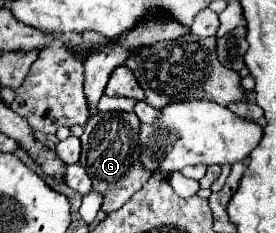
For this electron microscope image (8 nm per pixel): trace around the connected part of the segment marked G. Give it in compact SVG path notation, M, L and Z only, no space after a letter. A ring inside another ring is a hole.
M133 111L97 113L85 125L85 133L81 135L83 149L79 163L93 179L93 191L103 195L103 213L113 213L123 207L151 175L145 167L141 167L141 161L137 161L137 129L141 129L141 119Z

